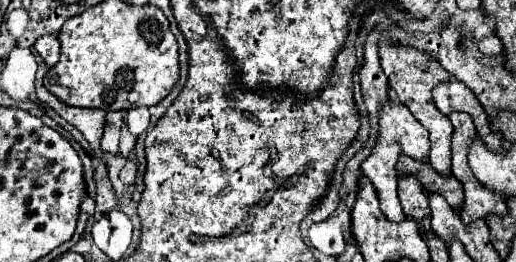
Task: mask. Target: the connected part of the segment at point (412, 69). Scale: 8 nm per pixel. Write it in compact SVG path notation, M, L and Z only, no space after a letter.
M385 33L379 39L379 59L381 59L381 67L389 79L389 87L397 93L399 101L403 105L407 105L407 109L413 113L413 117L429 131L429 141L431 141L431 151L429 151L429 161L431 165L439 171L439 173L451 173L451 133L453 133L453 125L449 123L449 119L437 111L431 91L437 83L447 81L449 75L447 71L431 57L427 55L427 51L415 49L411 45L401 45L401 43L393 43Z

